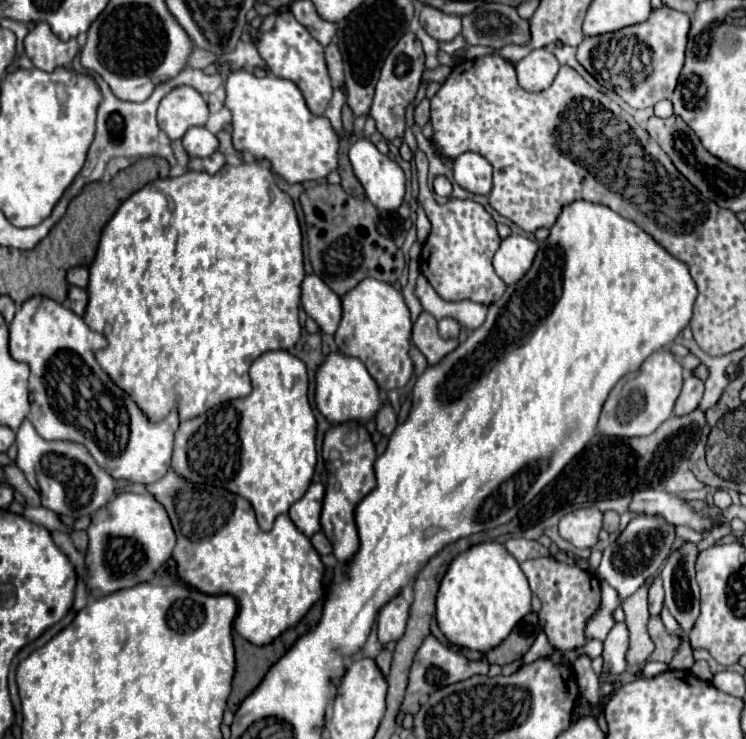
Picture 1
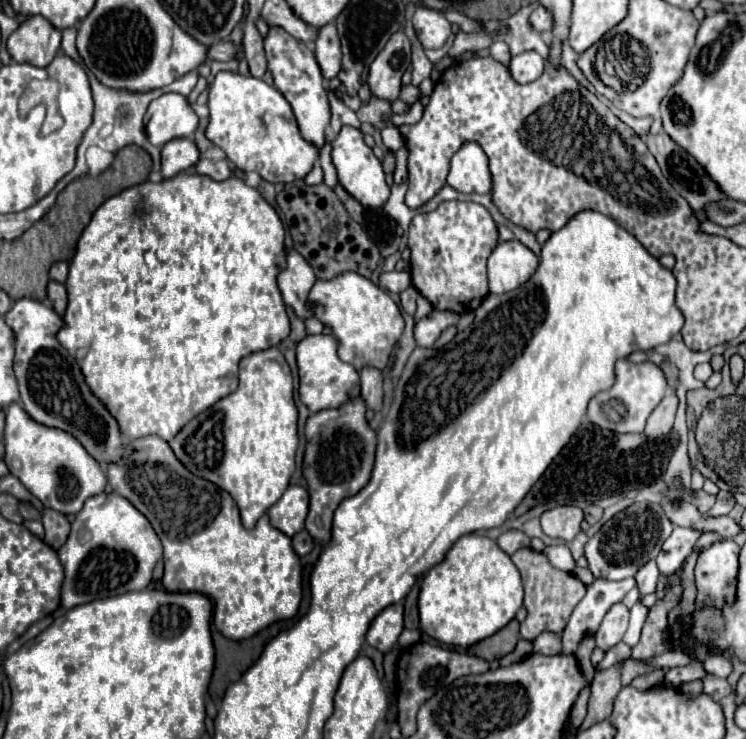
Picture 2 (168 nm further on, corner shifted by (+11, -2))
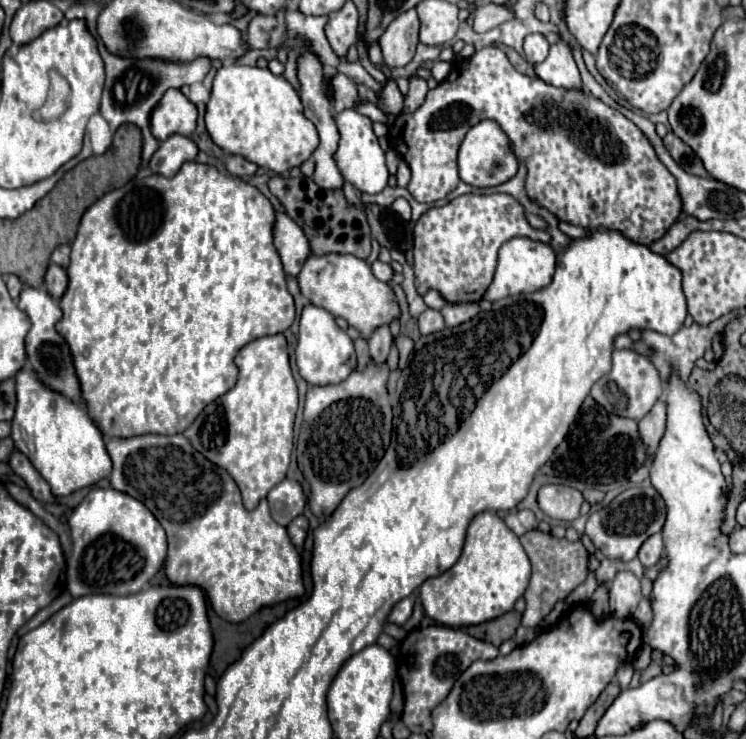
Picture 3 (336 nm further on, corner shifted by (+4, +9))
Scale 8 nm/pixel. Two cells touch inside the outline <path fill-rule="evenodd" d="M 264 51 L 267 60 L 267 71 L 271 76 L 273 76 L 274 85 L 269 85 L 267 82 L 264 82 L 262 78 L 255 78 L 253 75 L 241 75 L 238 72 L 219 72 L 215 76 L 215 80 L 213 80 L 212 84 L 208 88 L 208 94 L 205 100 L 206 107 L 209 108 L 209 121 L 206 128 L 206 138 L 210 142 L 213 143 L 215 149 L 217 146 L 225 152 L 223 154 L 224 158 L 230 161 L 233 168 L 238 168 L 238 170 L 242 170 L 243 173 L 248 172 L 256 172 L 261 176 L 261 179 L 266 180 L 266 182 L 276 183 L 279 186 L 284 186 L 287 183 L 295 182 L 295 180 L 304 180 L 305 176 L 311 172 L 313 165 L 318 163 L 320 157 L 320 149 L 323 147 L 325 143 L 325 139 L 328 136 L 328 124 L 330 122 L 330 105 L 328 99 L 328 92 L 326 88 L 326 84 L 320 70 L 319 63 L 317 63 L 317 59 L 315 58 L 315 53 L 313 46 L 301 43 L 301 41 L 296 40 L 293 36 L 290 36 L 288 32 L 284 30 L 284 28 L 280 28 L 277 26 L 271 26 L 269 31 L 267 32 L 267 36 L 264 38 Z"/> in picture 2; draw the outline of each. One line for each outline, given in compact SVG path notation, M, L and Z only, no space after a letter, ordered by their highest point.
M271 26L264 38L264 51L267 60L267 71L273 76L274 86L288 100L296 116L301 136L316 144L321 149L328 136L330 122L330 105L326 84L315 58L313 46L301 43L290 36L284 28Z
M219 72L208 88L205 100L209 108L209 121L206 128L206 138L225 152L224 158L230 161L233 168L242 170L243 173L256 172L266 182L284 186L295 180L304 180L311 172L313 165L318 163L320 149L301 136L293 109L285 96L274 85L269 85L262 78L253 75L241 75L238 72Z

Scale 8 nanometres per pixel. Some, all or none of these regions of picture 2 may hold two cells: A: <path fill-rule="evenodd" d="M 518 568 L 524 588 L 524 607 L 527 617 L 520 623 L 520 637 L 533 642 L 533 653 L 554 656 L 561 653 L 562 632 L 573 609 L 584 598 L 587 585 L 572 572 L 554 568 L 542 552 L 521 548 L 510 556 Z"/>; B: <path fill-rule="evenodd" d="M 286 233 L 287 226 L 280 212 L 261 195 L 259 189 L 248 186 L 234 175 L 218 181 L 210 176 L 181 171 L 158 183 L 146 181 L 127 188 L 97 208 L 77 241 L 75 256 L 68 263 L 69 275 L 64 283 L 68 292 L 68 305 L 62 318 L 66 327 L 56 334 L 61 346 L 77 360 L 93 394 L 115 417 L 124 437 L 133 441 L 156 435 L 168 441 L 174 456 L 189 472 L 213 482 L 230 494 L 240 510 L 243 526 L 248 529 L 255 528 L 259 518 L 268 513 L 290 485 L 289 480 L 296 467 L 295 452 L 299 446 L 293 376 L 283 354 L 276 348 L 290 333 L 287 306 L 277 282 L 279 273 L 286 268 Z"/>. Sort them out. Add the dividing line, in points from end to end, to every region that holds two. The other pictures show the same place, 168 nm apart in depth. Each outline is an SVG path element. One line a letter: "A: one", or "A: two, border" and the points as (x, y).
A: two, border (561, 635), (550, 631), (543, 631), (532, 641)
B: two, border (275, 347), (267, 347), (246, 355), (237, 366), (235, 389), (195, 415), (167, 440)

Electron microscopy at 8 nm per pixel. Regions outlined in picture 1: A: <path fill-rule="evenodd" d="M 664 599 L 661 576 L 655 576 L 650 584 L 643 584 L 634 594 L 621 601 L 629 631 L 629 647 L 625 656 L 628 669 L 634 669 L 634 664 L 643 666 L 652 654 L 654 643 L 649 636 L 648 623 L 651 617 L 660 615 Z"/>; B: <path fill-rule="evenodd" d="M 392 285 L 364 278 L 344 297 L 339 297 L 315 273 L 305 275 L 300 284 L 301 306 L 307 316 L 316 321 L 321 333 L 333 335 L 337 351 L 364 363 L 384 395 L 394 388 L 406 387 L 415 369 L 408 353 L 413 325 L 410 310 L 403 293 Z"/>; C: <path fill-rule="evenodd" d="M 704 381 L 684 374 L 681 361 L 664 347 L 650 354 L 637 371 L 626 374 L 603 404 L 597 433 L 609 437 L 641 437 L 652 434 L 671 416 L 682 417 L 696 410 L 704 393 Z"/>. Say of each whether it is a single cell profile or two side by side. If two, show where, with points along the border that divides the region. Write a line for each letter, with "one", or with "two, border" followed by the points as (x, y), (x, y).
A: two, border (650, 584), (647, 590), (648, 615), (650, 617)
B: two, border (340, 297), (341, 318), (333, 335)
C: two, border (685, 374), (679, 394), (674, 402), (673, 415)

